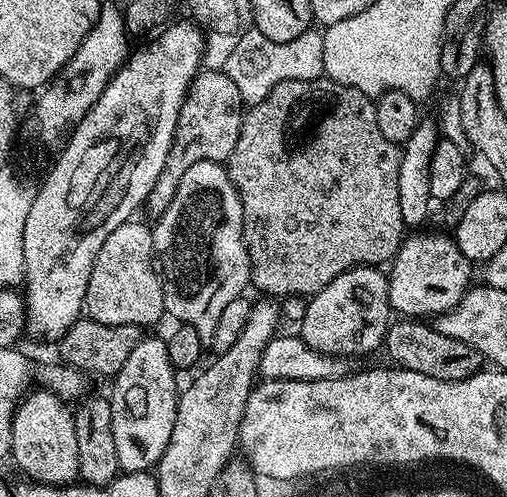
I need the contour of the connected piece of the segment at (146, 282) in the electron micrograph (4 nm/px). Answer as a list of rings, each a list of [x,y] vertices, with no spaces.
[[[135,221],[120,222],[102,236],[87,286],[85,315],[101,325],[133,325],[147,329],[150,323],[165,315],[163,284],[153,254],[152,228],[148,224],[146,227],[143,223],[131,222]]]

